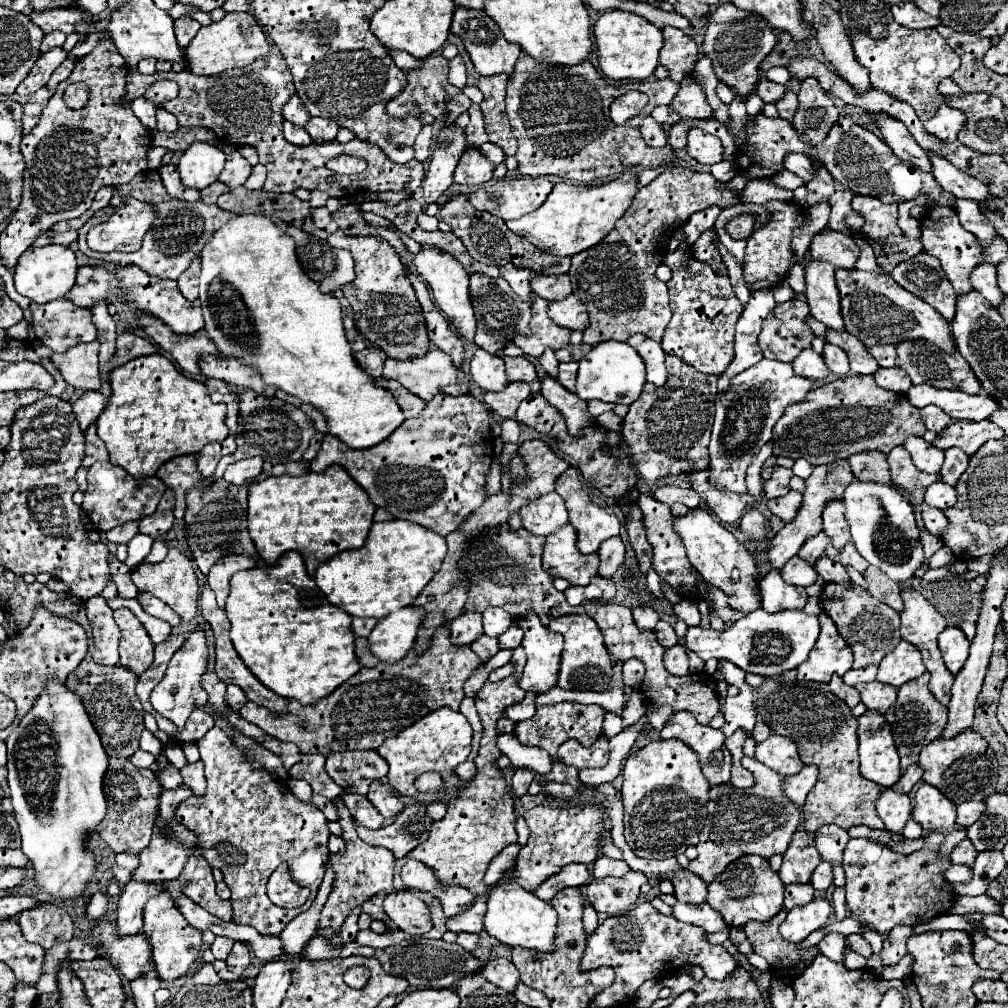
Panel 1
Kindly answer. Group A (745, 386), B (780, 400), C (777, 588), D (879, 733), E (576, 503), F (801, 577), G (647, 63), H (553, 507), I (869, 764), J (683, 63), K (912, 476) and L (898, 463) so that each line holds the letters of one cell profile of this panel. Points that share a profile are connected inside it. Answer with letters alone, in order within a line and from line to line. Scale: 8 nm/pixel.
A B
C
D I
E
F
G
H
J
K L

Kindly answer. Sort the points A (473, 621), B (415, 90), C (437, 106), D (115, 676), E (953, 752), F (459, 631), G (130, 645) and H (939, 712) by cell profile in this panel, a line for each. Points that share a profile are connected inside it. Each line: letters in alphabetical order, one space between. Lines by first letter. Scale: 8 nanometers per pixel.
A F
B C
D
E
G
H

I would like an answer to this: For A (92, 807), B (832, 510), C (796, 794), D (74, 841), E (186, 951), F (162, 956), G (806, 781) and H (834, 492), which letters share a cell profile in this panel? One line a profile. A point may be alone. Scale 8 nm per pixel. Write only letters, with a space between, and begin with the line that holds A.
A D
B
C G
E F
H

